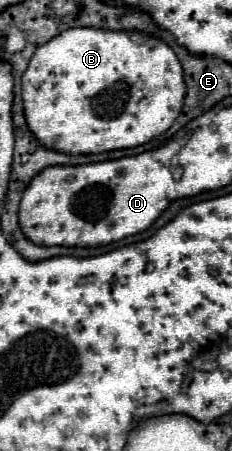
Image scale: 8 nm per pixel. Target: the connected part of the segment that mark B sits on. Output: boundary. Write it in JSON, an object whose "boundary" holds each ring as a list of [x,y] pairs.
{"boundary":[[[70,28],[68,32],[54,36],[48,44],[42,44],[34,52],[26,72],[22,74],[22,104],[24,104],[24,116],[26,116],[26,124],[28,124],[30,132],[36,136],[36,140],[40,140],[40,144],[44,144],[44,148],[52,148],[52,150],[64,152],[64,154],[100,154],[100,152],[110,152],[110,150],[136,148],[136,146],[142,146],[146,142],[158,138],[160,134],[164,134],[172,126],[172,122],[180,114],[184,94],[186,94],[184,72],[182,72],[182,66],[180,66],[176,54],[162,40],[158,40],[158,38],[154,40],[154,38],[144,36],[140,32],[110,32],[110,30],[96,30],[96,28]]]}

